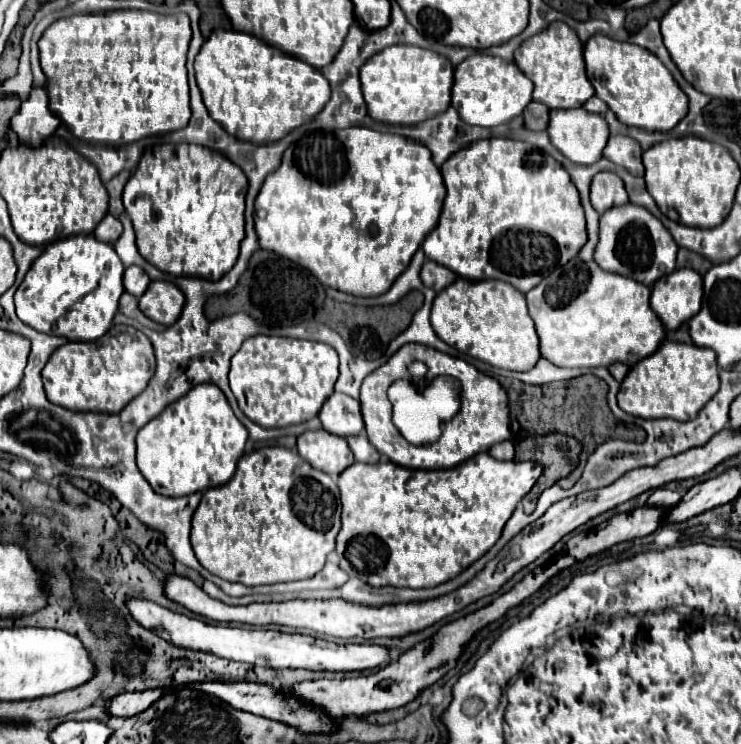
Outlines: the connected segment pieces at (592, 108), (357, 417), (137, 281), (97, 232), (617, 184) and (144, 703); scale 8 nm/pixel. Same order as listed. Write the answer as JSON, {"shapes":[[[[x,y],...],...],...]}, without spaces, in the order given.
{"shapes":[[[[590,97],[590,99],[584,103],[584,109],[590,111],[590,113],[600,113],[600,115],[604,115],[604,113],[608,111],[608,105],[606,105],[602,99],[598,99],[598,97]]],[[[332,393],[322,405],[318,417],[322,427],[332,435],[350,437],[364,431],[360,403],[344,393]]],[[[126,267],[126,273],[124,273],[124,289],[128,293],[132,293],[134,297],[142,297],[144,291],[148,289],[150,285],[150,277],[146,275],[146,271],[142,267]]],[[[106,215],[106,217],[96,225],[96,229],[94,229],[92,235],[94,235],[98,241],[114,243],[114,241],[120,237],[120,233],[122,233],[122,223],[120,223],[116,217]]],[[[602,171],[592,179],[590,199],[592,199],[592,207],[598,213],[604,213],[612,207],[620,207],[628,203],[628,195],[622,179],[610,171]]],[[[144,691],[144,693],[122,693],[110,701],[108,711],[116,717],[132,717],[144,709],[148,709],[154,701],[162,697],[162,691]]]]}

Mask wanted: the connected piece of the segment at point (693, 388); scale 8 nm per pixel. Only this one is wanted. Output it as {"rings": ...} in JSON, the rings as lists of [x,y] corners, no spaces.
{"rings":[[[664,341],[652,357],[646,357],[644,361],[638,361],[634,367],[630,367],[628,375],[620,383],[618,407],[642,419],[670,417],[686,421],[698,415],[698,411],[714,397],[718,387],[720,381],[716,353],[712,349]]]}

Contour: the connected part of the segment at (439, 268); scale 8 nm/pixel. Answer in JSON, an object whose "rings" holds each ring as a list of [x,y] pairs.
{"rings":[[[426,261],[424,263],[420,277],[422,277],[424,285],[432,287],[436,293],[440,293],[442,289],[446,289],[456,279],[456,275],[448,267],[444,267],[440,263],[434,263],[434,261]]]}

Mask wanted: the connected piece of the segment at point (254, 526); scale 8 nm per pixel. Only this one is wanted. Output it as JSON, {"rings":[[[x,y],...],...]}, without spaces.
{"rings":[[[262,447],[240,457],[236,473],[226,485],[212,487],[202,495],[192,517],[190,543],[200,565],[226,581],[270,585],[308,579],[324,567],[326,555],[334,551],[334,539],[340,531],[340,509],[340,493],[328,473],[314,469],[286,447]]]}

